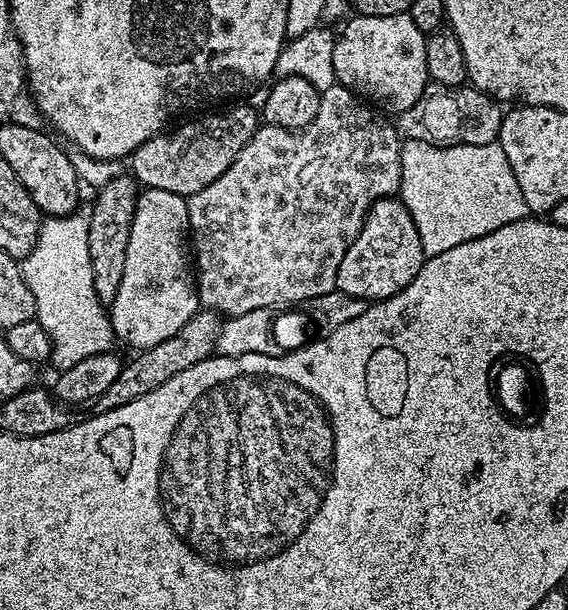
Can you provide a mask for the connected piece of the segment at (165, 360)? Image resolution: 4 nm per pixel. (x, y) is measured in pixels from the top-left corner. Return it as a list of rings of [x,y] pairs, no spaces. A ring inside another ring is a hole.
[[[201,308],[191,317],[189,324],[169,336],[169,340],[161,340],[161,344],[153,344],[153,348],[138,351],[134,355],[135,359],[124,365],[117,380],[113,380],[109,392],[105,392],[94,402],[94,413],[104,414],[113,408],[121,408],[121,404],[129,404],[129,400],[137,400],[153,392],[153,388],[161,388],[161,384],[165,384],[165,380],[173,380],[177,372],[185,372],[185,368],[193,368],[193,364],[212,357],[216,353],[215,341],[219,338],[220,329],[220,315],[214,310]]]

